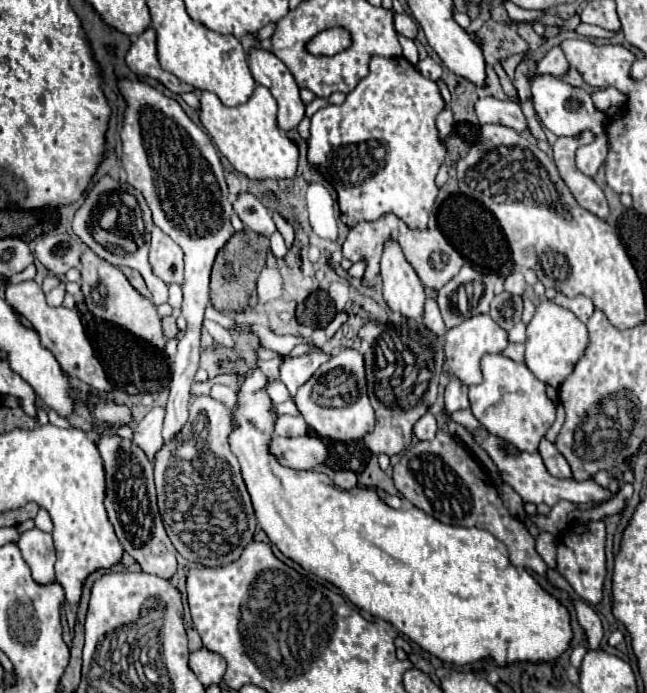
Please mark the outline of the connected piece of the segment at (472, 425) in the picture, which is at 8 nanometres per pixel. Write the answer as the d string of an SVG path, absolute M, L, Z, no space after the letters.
M471 409L455 411L455 413L451 413L451 419L453 419L455 423L461 423L463 427L469 427L469 431L477 431L477 427L481 427L481 423L473 417Z

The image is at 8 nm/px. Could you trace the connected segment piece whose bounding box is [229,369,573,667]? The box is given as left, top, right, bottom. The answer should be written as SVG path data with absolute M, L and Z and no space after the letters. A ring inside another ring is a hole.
M259 369L243 381L235 409L237 429L231 433L229 443L241 463L257 523L285 557L299 563L305 571L333 583L353 605L395 625L421 645L421 649L445 663L467 665L489 657L497 667L507 667L519 661L553 661L569 649L573 629L567 607L547 593L527 569L513 567L505 545L489 531L445 525L417 507L391 509L373 489L353 487L345 491L335 487L325 473L295 471L279 465L277 459L267 453L267 443L273 435L273 403L265 393L265 383L267 379Z

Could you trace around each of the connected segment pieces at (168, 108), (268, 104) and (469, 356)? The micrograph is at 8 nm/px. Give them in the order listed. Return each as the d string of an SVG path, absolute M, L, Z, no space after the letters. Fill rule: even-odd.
M123 79L119 81L119 89L127 101L125 123L121 129L127 183L143 193L153 213L153 223L185 253L185 301L181 311L187 319L187 329L179 339L177 355L171 365L171 393L163 425L163 439L171 441L187 423L187 405L191 399L189 387L195 371L199 369L199 331L203 311L209 305L211 267L217 251L221 251L221 247L229 241L229 235L233 235L233 205L229 201L225 171L217 149L207 133L185 115L179 103L143 81Z
M257 85L251 99L237 107L225 107L215 93L203 91L199 95L201 109L199 119L217 145L217 149L229 159L231 167L249 179L289 179L297 171L297 145L277 127L277 103L267 87Z
M473 315L465 319L461 325L449 329L445 333L445 365L447 371L459 377L465 385L477 385L481 383L481 357L487 353L503 353L503 349L509 345L507 331L497 327L489 315Z

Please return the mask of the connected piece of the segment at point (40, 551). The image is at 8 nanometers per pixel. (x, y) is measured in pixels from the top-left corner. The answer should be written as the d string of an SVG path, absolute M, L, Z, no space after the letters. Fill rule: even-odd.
M37 527L21 531L17 547L21 549L23 559L33 571L33 579L37 583L49 583L55 579L55 547L51 533L45 533Z

